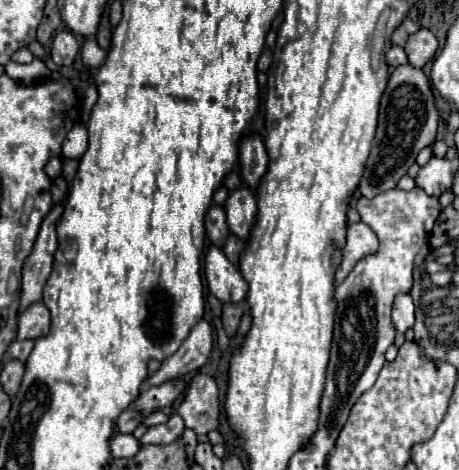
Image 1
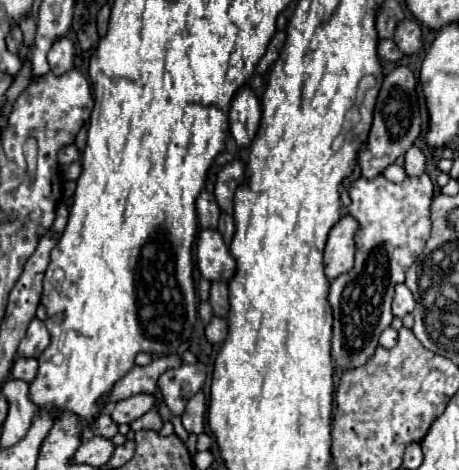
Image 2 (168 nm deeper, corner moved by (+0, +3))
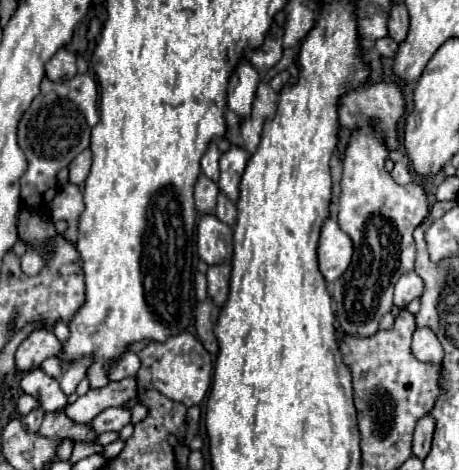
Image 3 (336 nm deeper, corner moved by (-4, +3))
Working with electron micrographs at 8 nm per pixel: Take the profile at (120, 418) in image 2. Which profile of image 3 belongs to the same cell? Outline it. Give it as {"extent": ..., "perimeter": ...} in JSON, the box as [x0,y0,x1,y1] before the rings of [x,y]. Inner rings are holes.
{"extent":[90,406,130,434],"perimeter":[[[120,406],[120,408],[108,408],[100,412],[90,424],[98,434],[110,432],[110,430],[122,430],[130,422],[130,408]]]}

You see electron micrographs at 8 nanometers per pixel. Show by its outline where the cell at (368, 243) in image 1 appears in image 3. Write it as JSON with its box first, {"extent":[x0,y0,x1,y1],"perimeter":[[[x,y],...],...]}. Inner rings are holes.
{"extent":[318,218,352,282],"perimeter":[[[328,218],[320,232],[320,246],[318,246],[318,262],[320,272],[324,274],[326,282],[338,280],[350,260],[352,260],[352,240],[348,240],[348,234],[342,232],[338,222],[334,218]]]}

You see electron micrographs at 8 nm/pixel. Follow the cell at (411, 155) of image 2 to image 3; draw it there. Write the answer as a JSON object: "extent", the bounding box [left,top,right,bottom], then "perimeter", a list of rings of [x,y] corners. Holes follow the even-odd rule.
{"extent":[390,162,414,184],"perimeter":[[[396,162],[394,170],[390,172],[392,178],[398,182],[398,184],[410,184],[414,178],[412,178],[412,170],[406,162]]]}

